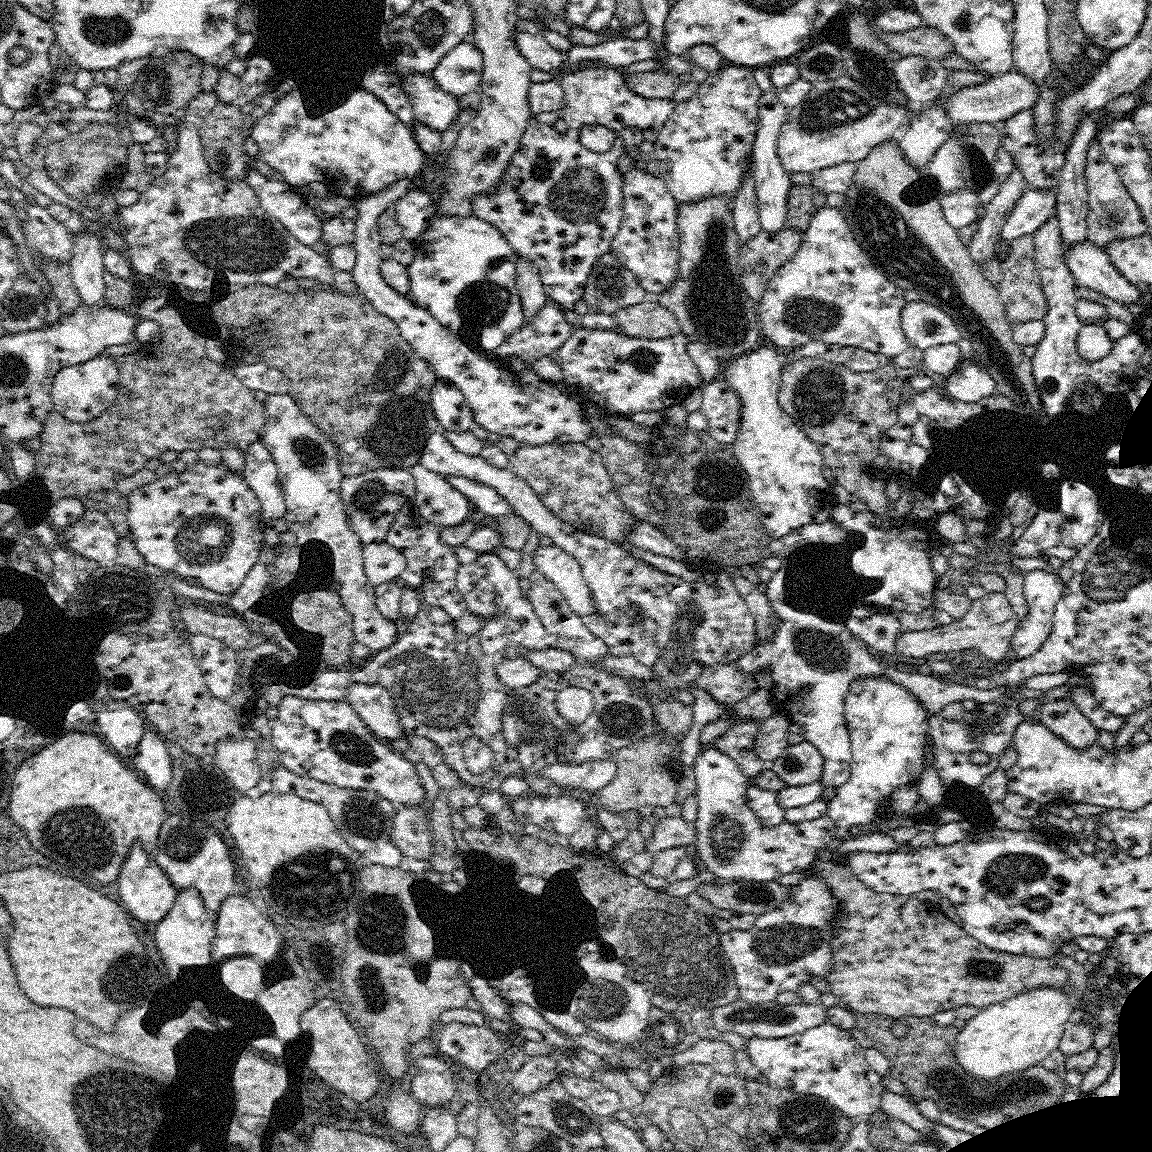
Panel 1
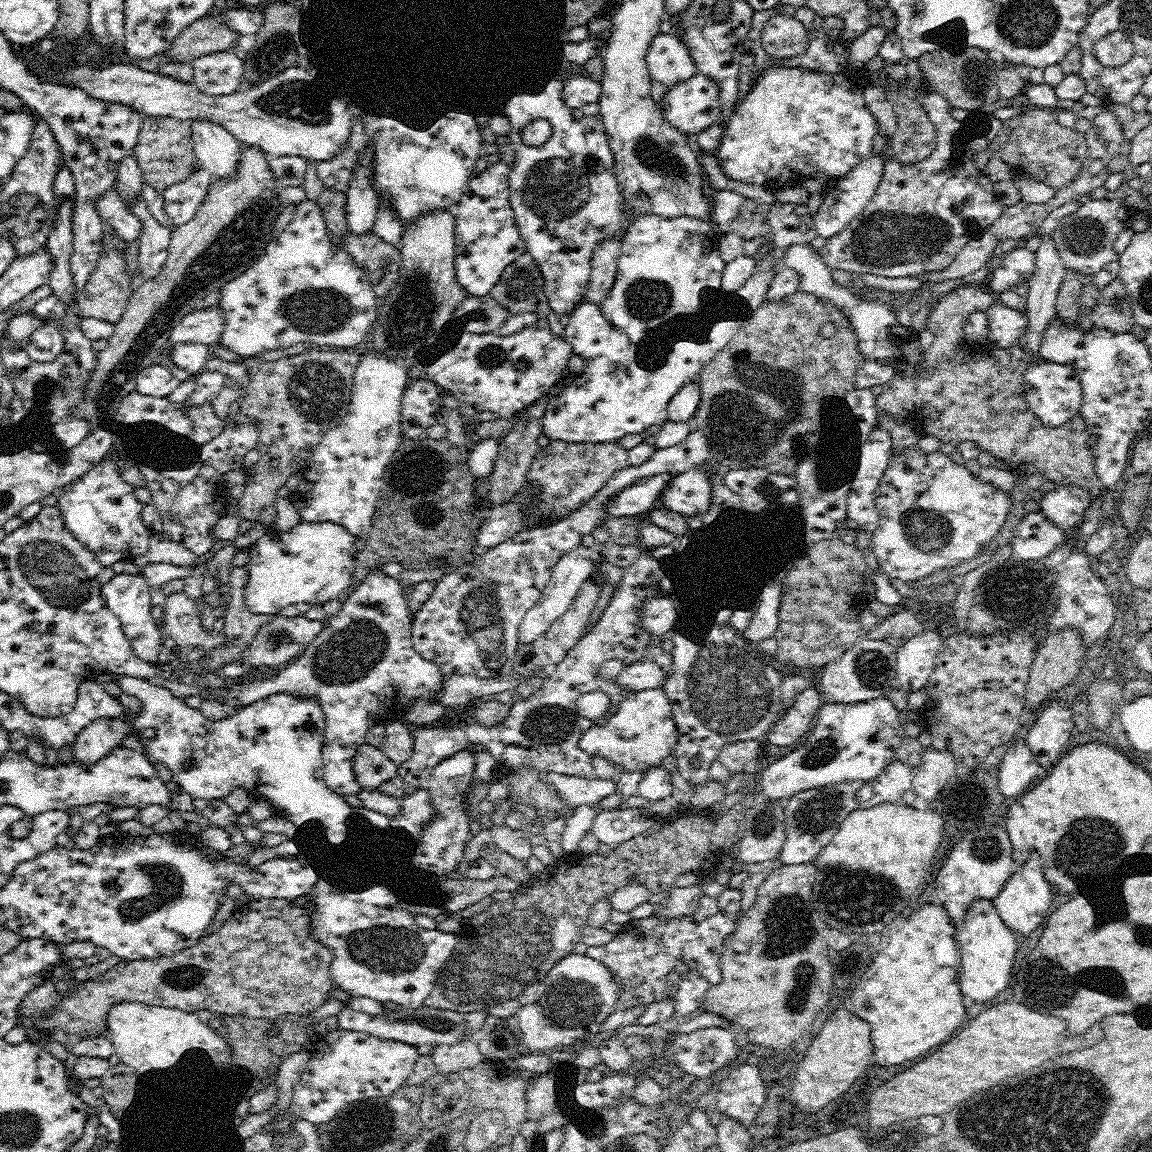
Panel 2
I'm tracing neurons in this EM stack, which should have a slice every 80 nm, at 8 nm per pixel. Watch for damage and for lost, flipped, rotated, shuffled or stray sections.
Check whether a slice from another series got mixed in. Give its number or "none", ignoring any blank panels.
none

